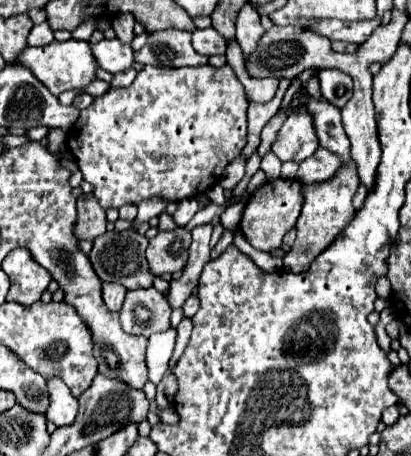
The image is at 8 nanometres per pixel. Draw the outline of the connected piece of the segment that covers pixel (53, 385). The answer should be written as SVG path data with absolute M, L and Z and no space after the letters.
M56 375L46 379L46 387L48 387L48 397L50 397L50 405L46 413L48 419L58 427L70 425L78 413L78 399L70 393L64 381L60 381L60 377Z

